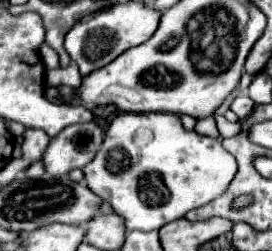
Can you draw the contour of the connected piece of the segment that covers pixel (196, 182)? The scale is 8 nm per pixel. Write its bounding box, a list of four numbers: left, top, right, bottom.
[84,112,236,230]

